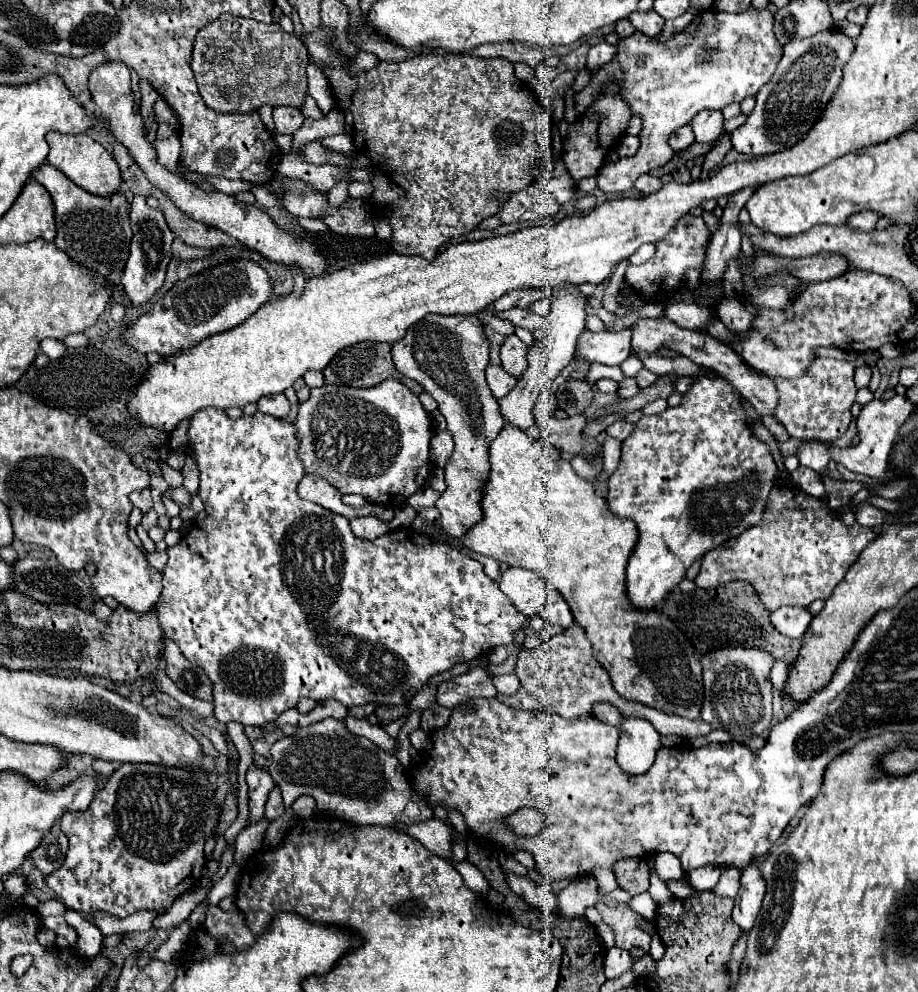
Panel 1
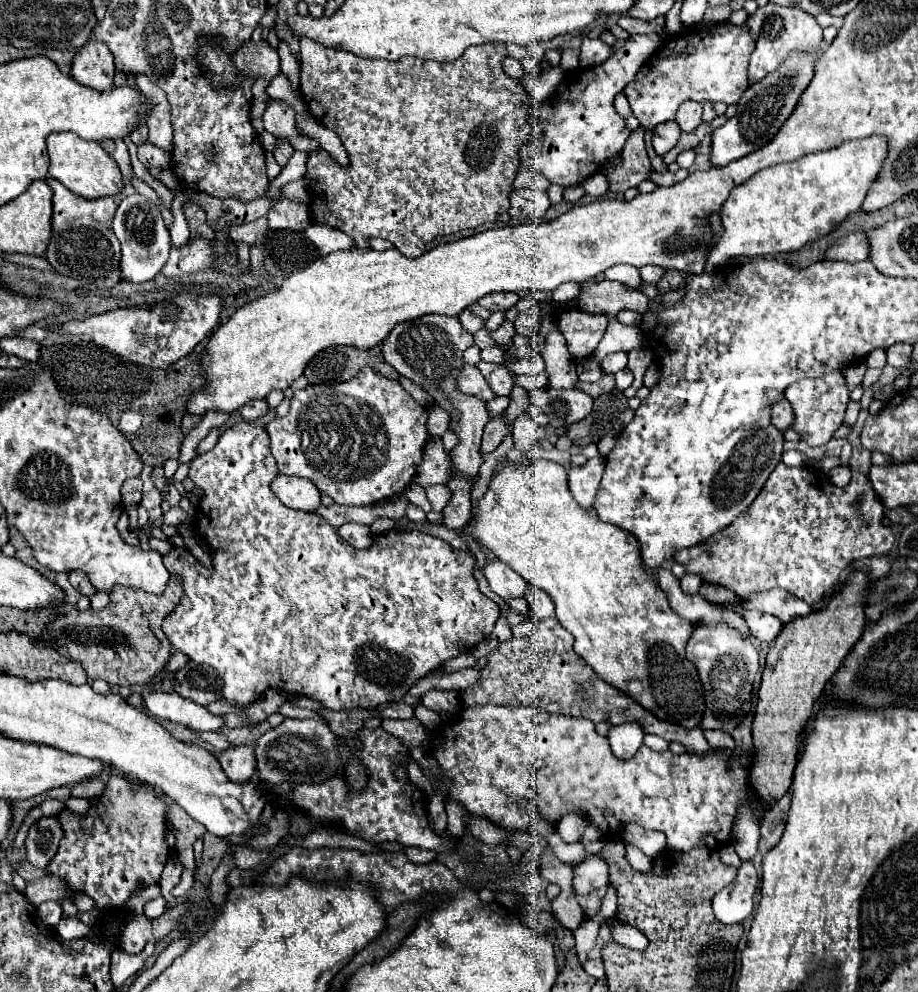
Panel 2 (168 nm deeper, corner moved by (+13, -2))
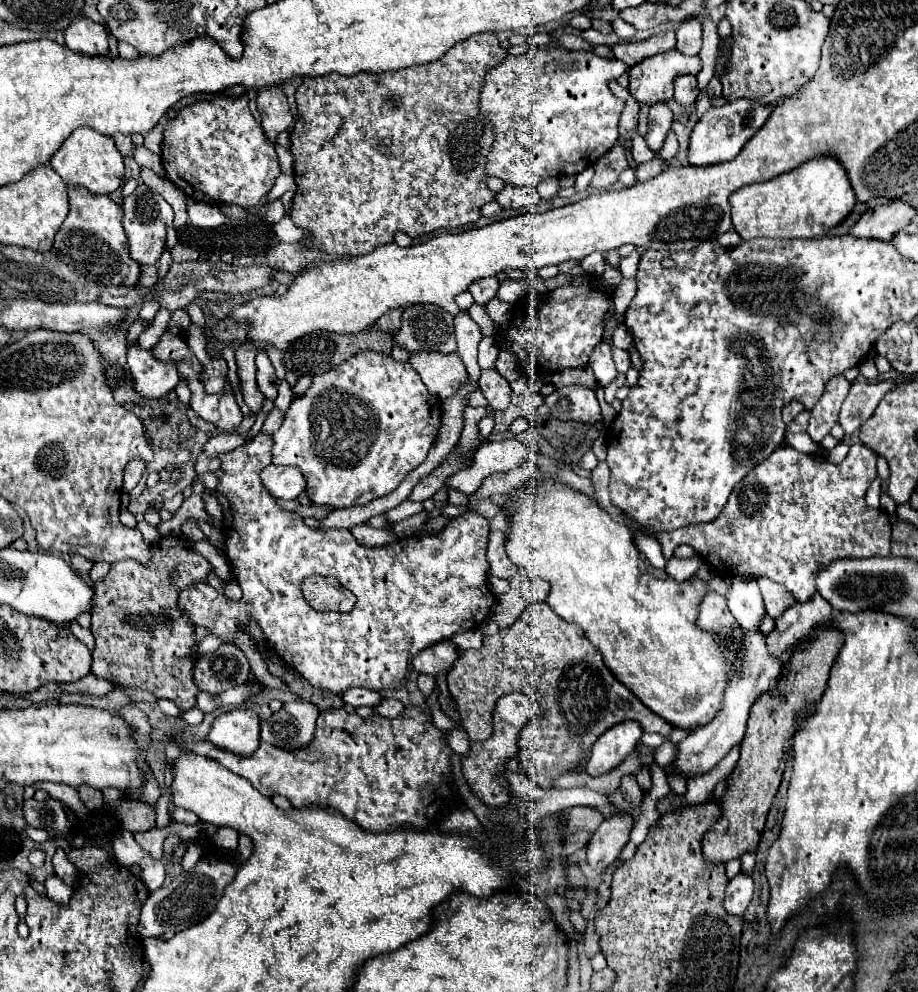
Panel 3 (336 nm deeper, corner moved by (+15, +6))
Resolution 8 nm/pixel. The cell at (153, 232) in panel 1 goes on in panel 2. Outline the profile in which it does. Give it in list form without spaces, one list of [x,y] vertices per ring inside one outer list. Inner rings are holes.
[[[140,194],[126,196],[116,210],[112,228],[122,244],[122,258],[120,258],[122,280],[128,280],[132,284],[152,280],[164,268],[170,252],[170,234],[162,222],[158,208]]]

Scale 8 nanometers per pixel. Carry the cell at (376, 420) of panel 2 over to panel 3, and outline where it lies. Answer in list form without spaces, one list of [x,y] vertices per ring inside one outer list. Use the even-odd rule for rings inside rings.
[[[360,350],[348,362],[316,376],[304,396],[296,396],[284,422],[272,436],[272,464],[294,466],[306,480],[304,494],[312,506],[352,508],[366,506],[398,488],[408,472],[418,468],[440,430],[440,400],[432,398],[410,362],[396,362],[388,354]]]

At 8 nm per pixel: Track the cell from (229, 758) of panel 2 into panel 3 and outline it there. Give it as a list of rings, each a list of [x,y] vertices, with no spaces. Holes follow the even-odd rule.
[[[250,708],[224,712],[214,720],[208,740],[234,754],[250,756],[260,746],[260,718]]]

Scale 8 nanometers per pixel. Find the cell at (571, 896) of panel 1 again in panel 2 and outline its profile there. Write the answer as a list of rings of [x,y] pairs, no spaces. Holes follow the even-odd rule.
[[[592,854],[574,868],[572,888],[576,896],[588,896],[602,886],[608,886],[608,866],[598,854]]]

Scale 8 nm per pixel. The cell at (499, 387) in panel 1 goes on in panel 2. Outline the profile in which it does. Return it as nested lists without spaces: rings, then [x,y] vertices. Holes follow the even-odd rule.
[[[464,364],[460,376],[458,376],[458,388],[466,394],[474,394],[482,400],[494,400],[496,394],[492,394],[490,386],[486,386],[486,380],[482,378],[480,370],[476,366],[470,366],[470,364]]]

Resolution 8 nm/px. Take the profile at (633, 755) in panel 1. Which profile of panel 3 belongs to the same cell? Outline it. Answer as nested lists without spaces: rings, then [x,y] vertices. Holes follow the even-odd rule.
[[[620,722],[612,726],[612,730],[606,730],[606,734],[602,734],[592,746],[586,770],[594,776],[610,772],[624,762],[624,758],[636,748],[640,738],[642,730],[638,722]]]

